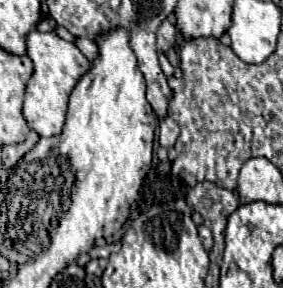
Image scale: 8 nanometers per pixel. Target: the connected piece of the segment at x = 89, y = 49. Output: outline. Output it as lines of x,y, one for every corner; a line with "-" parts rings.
77,39
75,45
79,47
79,51
81,51
89,61
95,61
95,59
99,57
99,49
97,49
97,45
95,45
93,41
89,41
89,39

